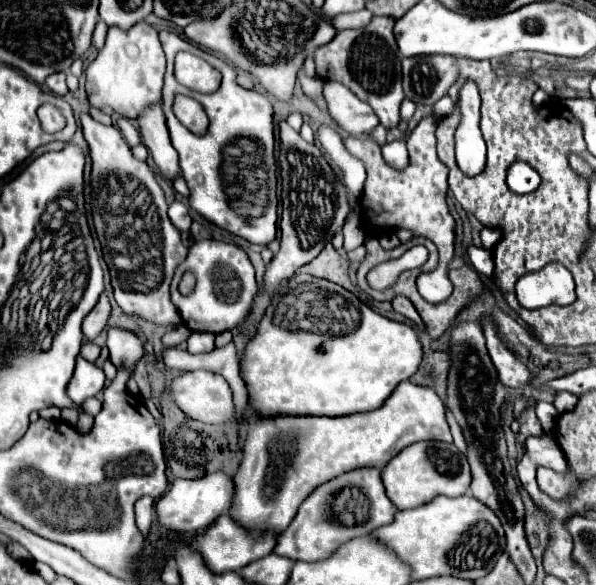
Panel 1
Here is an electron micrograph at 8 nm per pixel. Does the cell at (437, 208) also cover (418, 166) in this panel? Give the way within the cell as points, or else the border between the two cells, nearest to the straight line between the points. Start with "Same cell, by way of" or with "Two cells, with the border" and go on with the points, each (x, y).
Same cell, by way of (424, 183)

